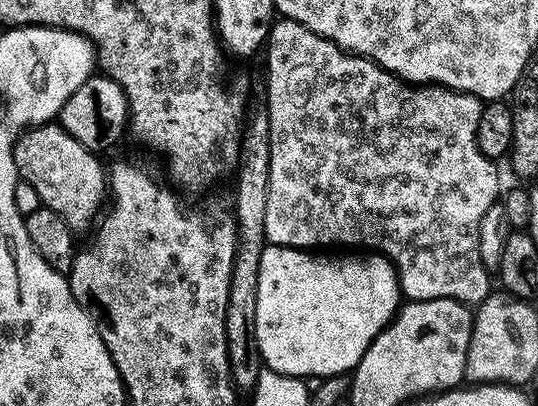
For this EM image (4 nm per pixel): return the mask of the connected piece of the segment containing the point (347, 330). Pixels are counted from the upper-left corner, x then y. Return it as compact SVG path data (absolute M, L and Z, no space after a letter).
M268 244L261 255L261 271L257 283L257 311L255 312L255 342L259 348L259 356L262 364L268 369L284 373L290 377L302 377L304 379L322 379L346 374L354 370L359 360L365 355L365 351L377 339L379 332L390 323L392 317L401 308L401 290L399 287L399 274L391 260L378 251L364 252L364 257L358 257L358 252L343 251L340 257L326 257L323 251L308 251L306 249L289 249L285 245Z

